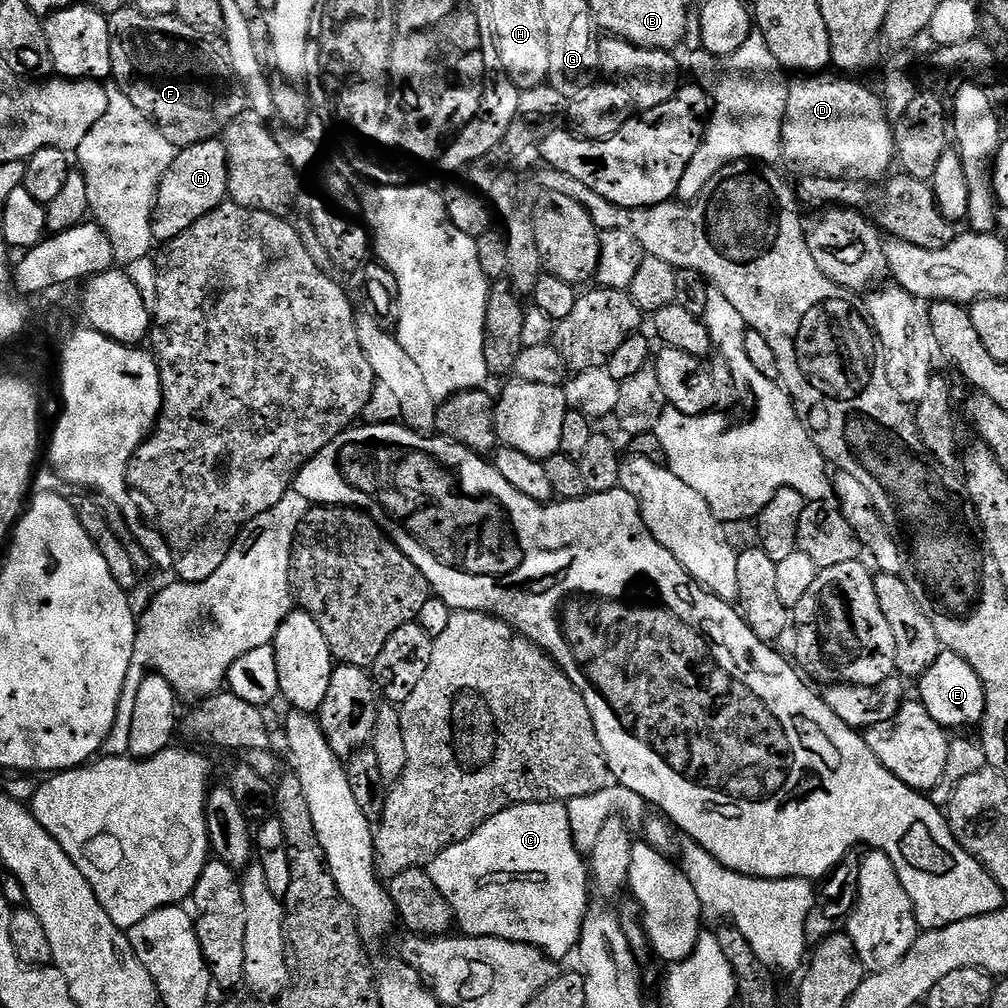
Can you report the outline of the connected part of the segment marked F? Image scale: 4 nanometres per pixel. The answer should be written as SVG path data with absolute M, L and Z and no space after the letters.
M129 6L111 13L111 15L108 16L108 25L110 26L111 79L125 92L126 96L130 98L130 101L134 102L134 106L138 110L142 110L145 117L150 118L152 123L160 129L160 133L166 138L166 142L173 144L176 149L186 149L194 146L196 143L217 139L217 137L223 133L224 129L230 126L230 122L234 122L234 118L238 118L238 114L242 114L246 111L244 87L238 78L238 74L234 74L234 62L230 62L230 50L228 49L228 43L225 42L223 35L209 34L207 31L190 26L186 22L179 20L175 14L170 16L142 14L134 6Z

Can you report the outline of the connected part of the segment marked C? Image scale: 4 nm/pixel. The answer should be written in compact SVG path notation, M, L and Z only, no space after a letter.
M563 803L515 804L513 808L502 810L498 814L494 814L494 818L490 818L482 826L478 826L478 830L474 830L474 834L470 834L470 838L442 849L432 859L432 863L428 865L426 871L430 879L434 882L434 886L438 886L442 898L446 898L446 902L452 911L452 919L455 927L463 935L493 936L499 940L512 940L516 944L529 944L545 952L553 962L561 962L560 960L566 959L571 952L573 955L577 951L580 943L580 931L584 925L584 916L588 913L590 907L590 901L588 901L588 896L590 897L590 873L585 857L577 850L572 841L570 822L568 821L568 809Z

